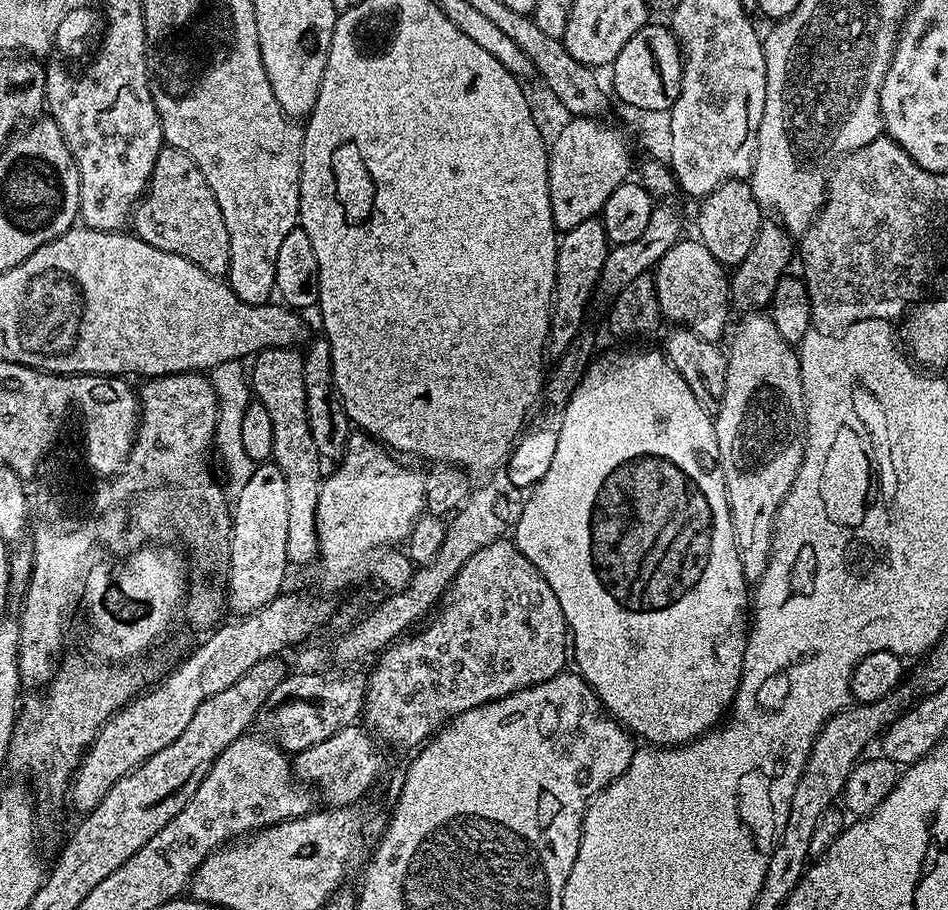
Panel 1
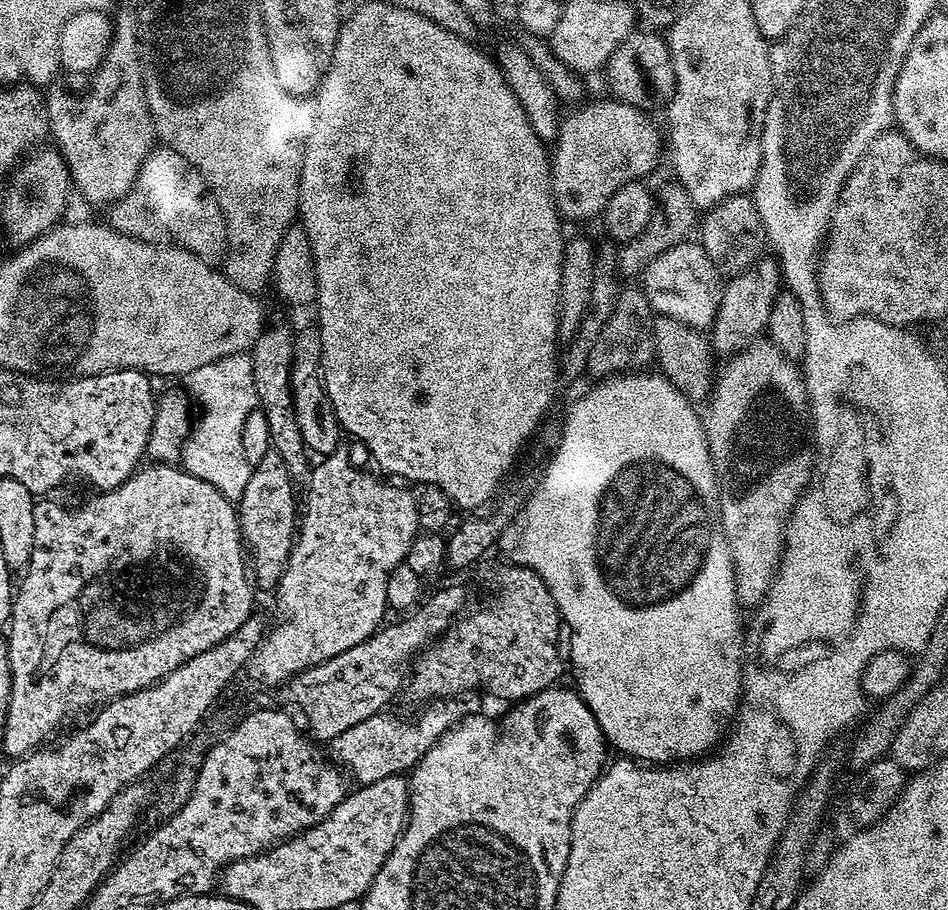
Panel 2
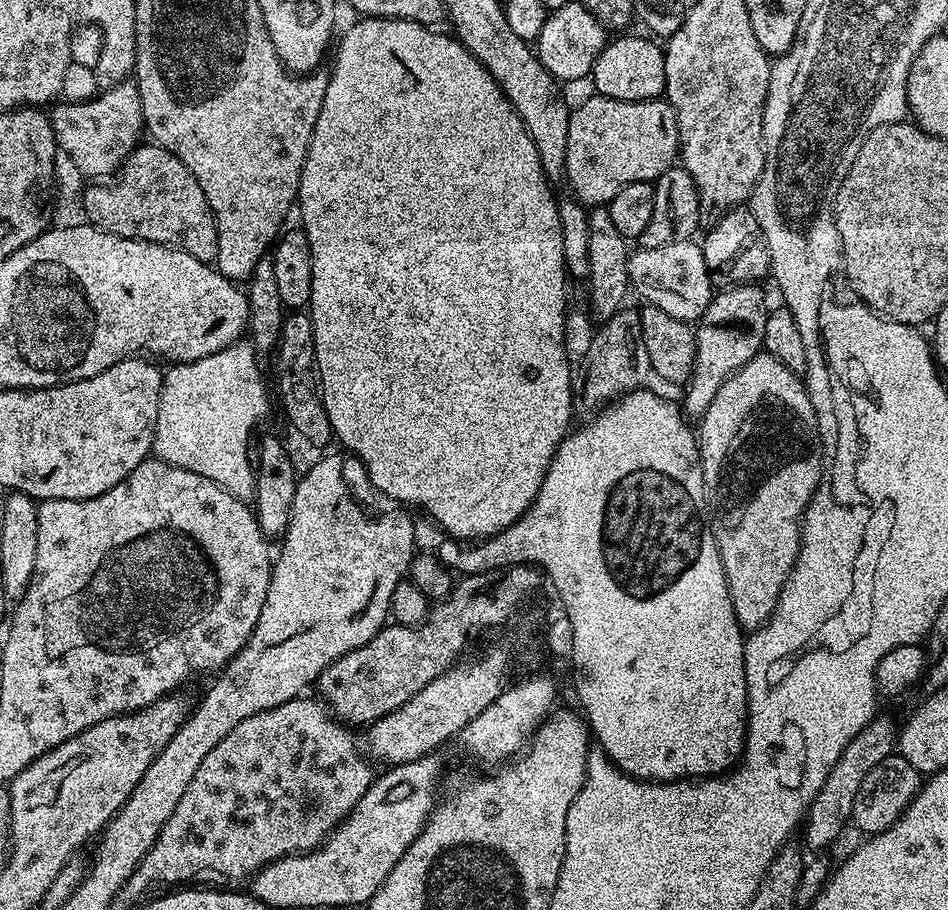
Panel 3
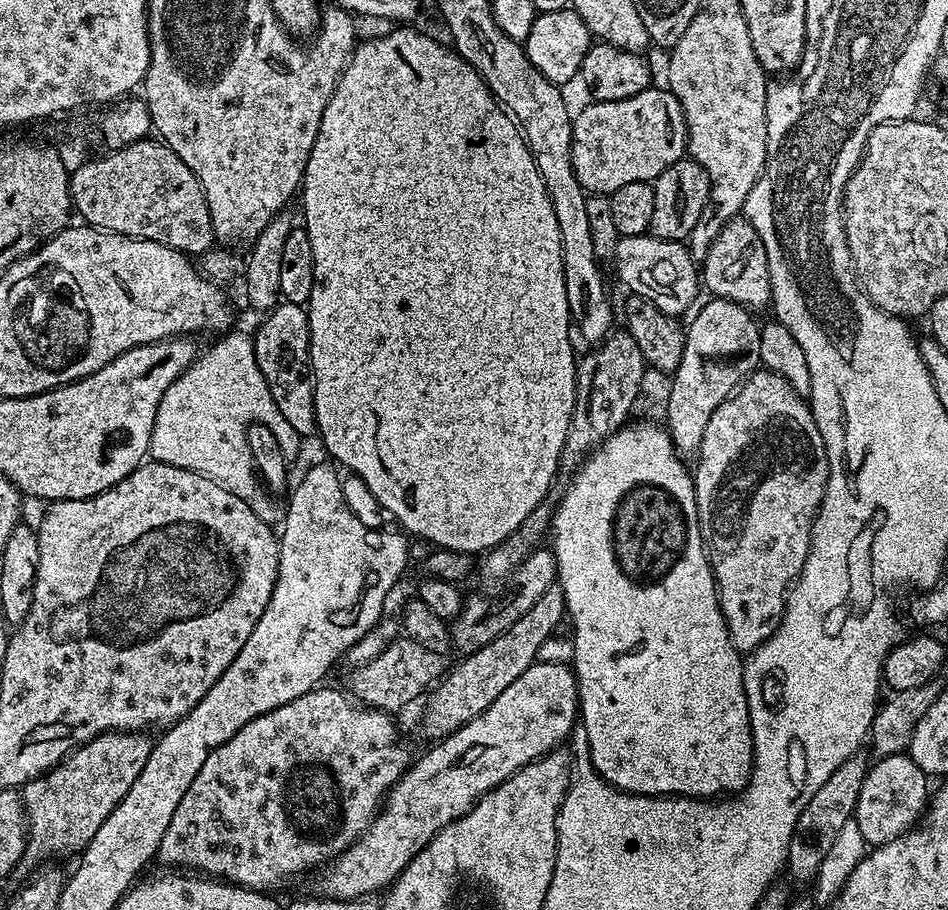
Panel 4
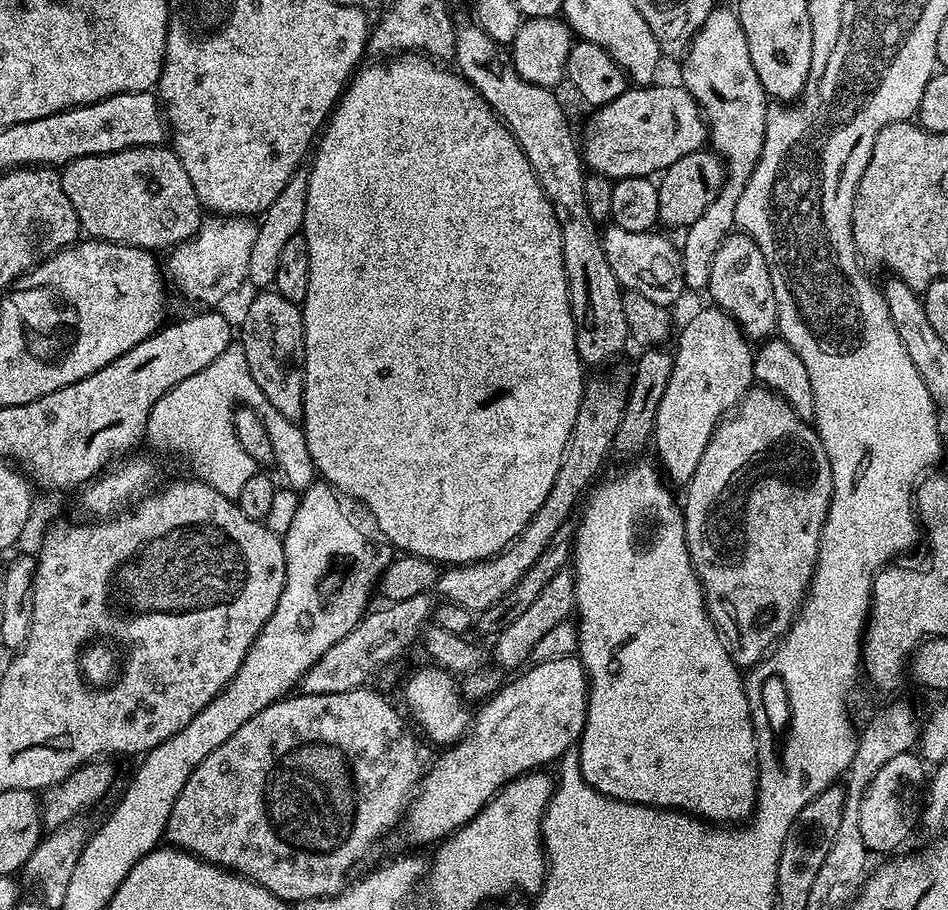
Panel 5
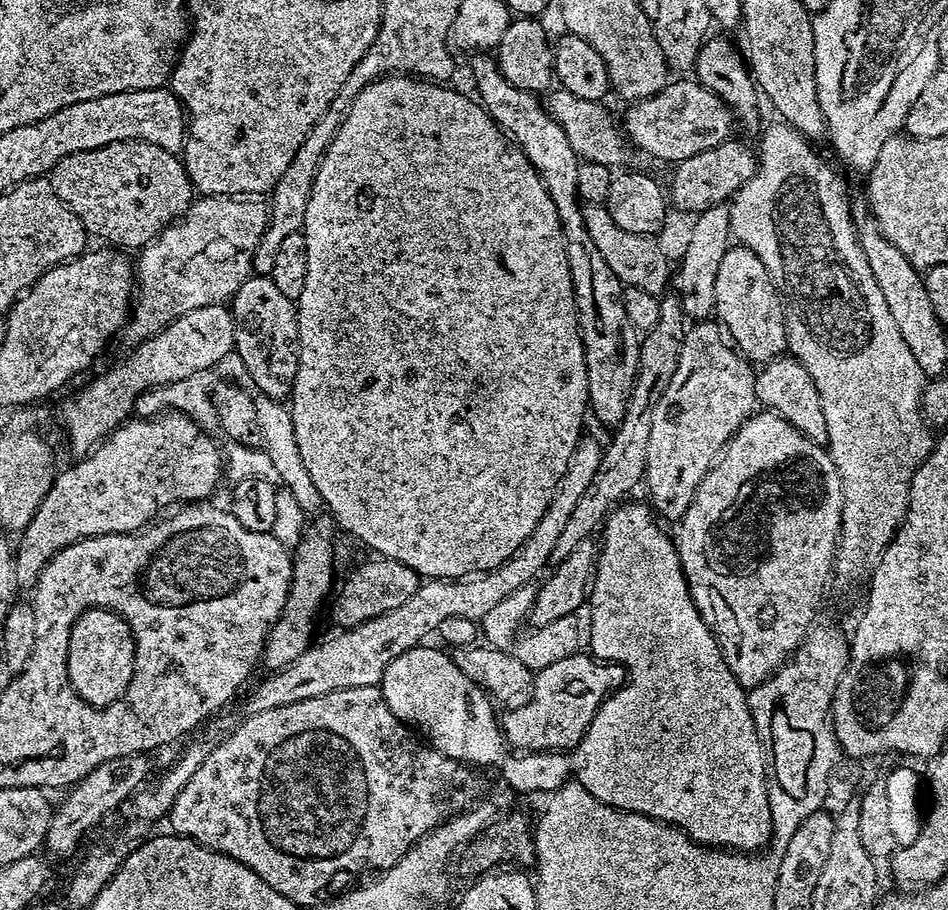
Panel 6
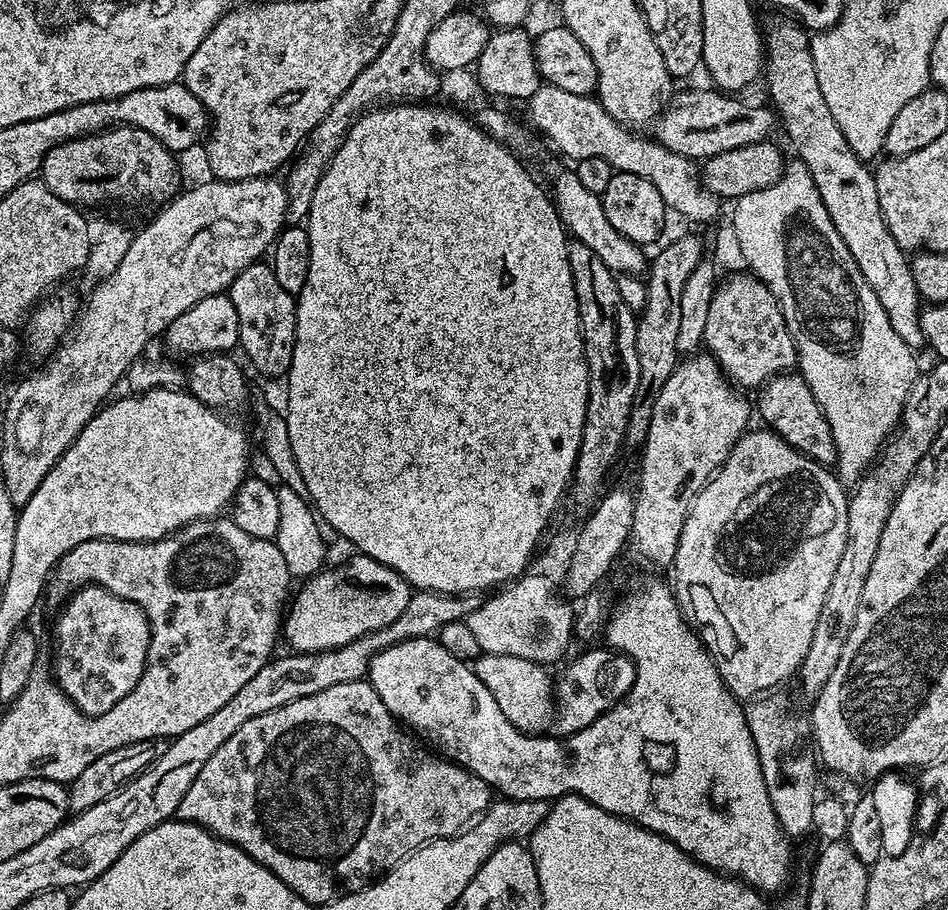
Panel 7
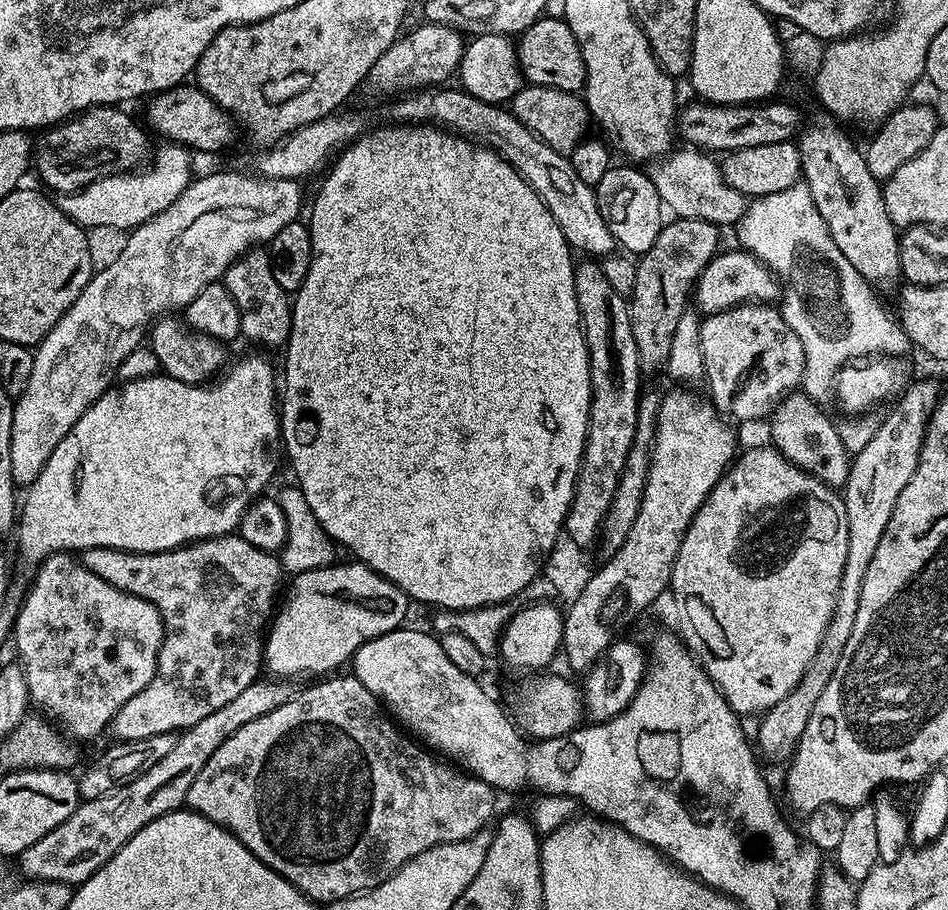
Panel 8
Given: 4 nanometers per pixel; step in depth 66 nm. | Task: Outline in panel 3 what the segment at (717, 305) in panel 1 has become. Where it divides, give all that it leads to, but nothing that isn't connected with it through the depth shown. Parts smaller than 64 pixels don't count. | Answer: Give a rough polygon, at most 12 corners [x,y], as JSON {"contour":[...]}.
{"contour":[[692,240],[628,258],[641,301],[699,321],[714,295]]}

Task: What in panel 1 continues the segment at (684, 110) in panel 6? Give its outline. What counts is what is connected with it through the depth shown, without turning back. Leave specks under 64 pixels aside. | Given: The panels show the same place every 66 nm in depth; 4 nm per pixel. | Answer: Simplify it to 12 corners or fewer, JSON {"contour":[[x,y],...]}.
{"contour":[[600,118],[551,141],[550,210],[561,233],[599,217],[632,152]]}

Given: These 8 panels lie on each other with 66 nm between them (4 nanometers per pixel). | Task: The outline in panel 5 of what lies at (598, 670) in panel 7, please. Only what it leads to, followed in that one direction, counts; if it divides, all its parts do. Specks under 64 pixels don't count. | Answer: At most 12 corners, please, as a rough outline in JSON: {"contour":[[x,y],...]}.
{"contour":[[536,662],[479,705],[408,803],[441,841],[584,735],[588,673]]}

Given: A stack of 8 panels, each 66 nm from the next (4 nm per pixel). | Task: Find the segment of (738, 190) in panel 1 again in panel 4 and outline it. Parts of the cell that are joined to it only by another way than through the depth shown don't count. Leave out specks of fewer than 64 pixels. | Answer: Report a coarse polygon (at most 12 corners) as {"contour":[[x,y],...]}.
{"contour":[[749,220],[722,226],[702,261],[713,297],[769,307],[766,246]]}

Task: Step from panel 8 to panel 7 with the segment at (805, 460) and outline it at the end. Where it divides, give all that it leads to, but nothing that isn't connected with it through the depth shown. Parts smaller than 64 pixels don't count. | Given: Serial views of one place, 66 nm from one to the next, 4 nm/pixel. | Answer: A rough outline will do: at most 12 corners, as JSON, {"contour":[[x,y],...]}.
{"contour":[[799,371],[759,389],[771,431],[814,462],[835,465],[830,422]]}

